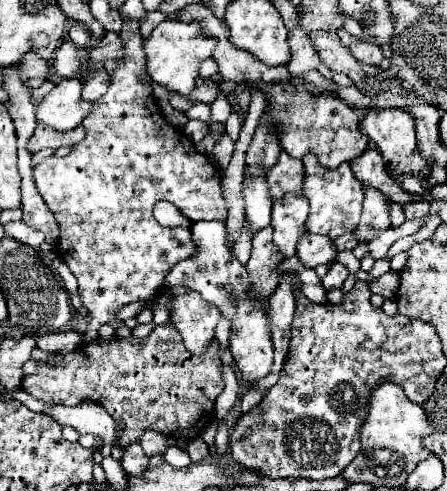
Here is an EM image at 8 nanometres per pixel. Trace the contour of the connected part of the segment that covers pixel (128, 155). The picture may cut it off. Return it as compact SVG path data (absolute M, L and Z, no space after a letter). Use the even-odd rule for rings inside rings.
M126 20L122 30L120 30L120 38L124 40L124 48L126 48L126 54L124 54L124 60L116 62L116 70L112 74L112 84L108 88L108 92L96 102L92 104L92 112L86 116L84 120L84 128L86 128L86 138L76 144L76 148L72 148L72 152L64 158L46 158L42 160L36 170L34 170L34 180L36 180L36 188L42 196L42 200L46 202L46 206L50 208L50 212L54 214L58 226L60 226L60 238L58 238L58 256L68 264L70 272L76 276L78 280L78 296L82 298L82 304L88 308L88 330L86 334L82 336L86 342L88 340L94 340L96 338L96 332L100 328L100 324L108 324L112 320L116 320L116 312L130 304L130 302L136 302L136 300L146 300L146 298L154 298L158 292L160 292L160 284L164 284L164 274L170 272L170 268L174 264L178 264L180 260L186 260L188 256L194 256L196 248L192 244L192 238L190 238L190 228L164 228L160 226L154 216L152 216L152 208L158 200L168 200L172 202L190 222L198 222L198 220L226 220L226 206L224 206L224 198L222 198L222 190L220 190L220 168L204 154L200 154L194 144L186 138L182 138L178 134L178 130L170 124L164 122L164 115L161 113L158 104L152 93L152 82L148 78L142 76L142 72L146 70L146 58L144 58L144 50L142 50L142 34L140 34L140 22L138 20Z

